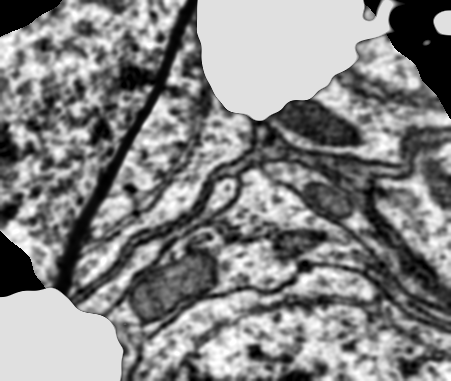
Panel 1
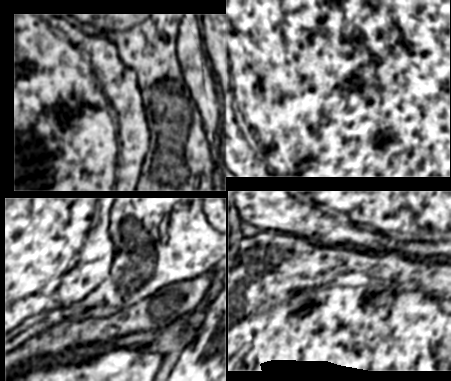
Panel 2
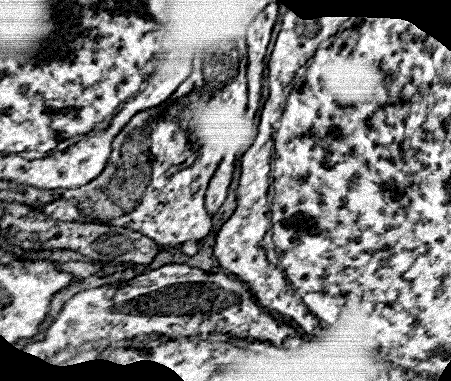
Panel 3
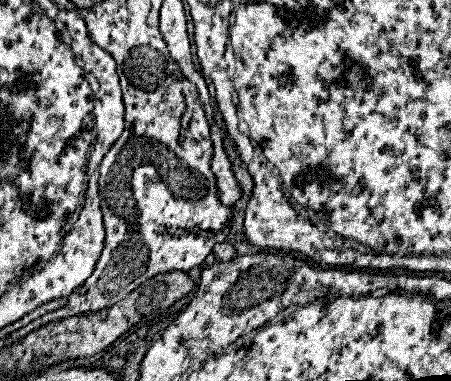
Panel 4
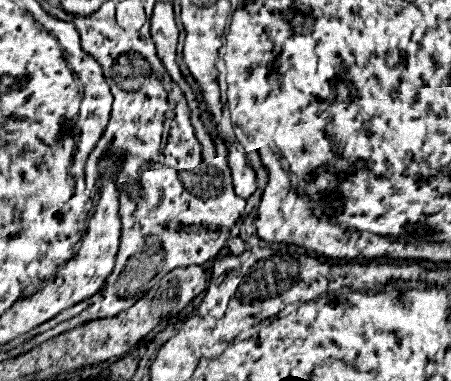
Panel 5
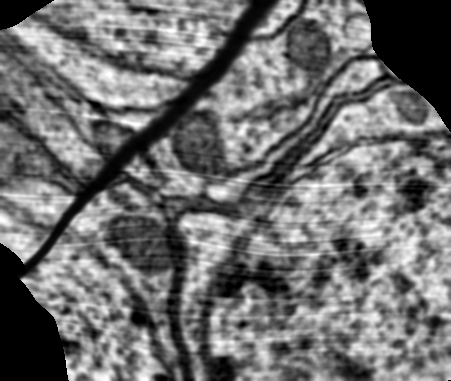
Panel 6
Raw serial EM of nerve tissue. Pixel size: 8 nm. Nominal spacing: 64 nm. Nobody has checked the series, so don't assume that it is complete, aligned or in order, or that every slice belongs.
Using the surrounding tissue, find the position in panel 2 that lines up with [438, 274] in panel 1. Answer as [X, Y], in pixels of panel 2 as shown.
[44, 359]

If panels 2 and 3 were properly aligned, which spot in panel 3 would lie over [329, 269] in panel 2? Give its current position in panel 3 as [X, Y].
[259, 335]

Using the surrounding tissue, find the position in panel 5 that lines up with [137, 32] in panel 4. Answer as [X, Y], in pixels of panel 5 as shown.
[129, 41]

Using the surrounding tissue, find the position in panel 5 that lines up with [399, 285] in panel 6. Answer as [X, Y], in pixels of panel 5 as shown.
[377, 63]

